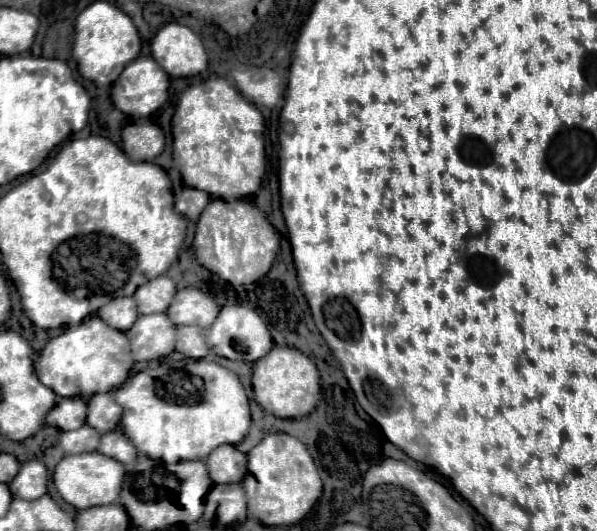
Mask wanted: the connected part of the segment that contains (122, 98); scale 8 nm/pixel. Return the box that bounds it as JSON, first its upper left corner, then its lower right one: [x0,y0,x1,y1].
[113,57,169,119]

